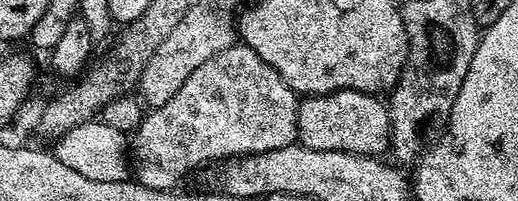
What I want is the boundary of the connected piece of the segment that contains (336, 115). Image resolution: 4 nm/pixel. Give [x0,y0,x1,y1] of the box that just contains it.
[295,91,392,157]

